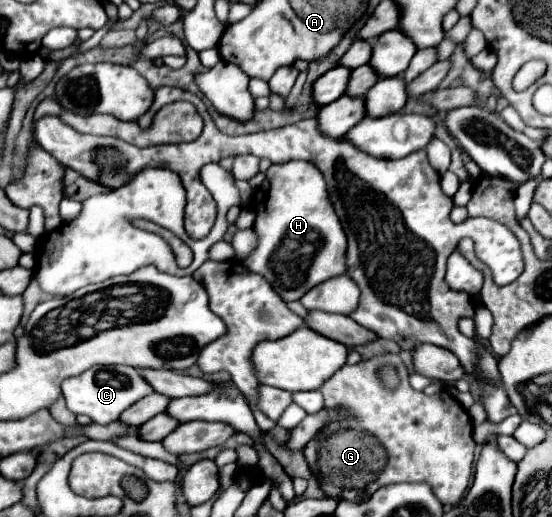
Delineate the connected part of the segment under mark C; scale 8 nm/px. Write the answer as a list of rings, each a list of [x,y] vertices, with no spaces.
[[[96,365],[86,369],[84,373],[66,379],[62,383],[62,393],[66,399],[66,405],[76,415],[88,415],[94,423],[112,423],[120,417],[124,409],[140,401],[144,395],[152,393],[152,387],[140,379],[140,373],[134,367],[128,365]]]

